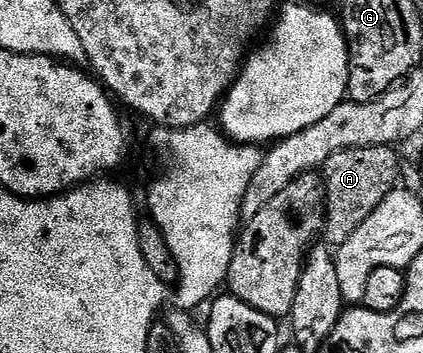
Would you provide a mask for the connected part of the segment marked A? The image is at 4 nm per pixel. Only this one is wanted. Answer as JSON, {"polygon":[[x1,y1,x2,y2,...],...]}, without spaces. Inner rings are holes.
{"polygon":[[392,147,348,148,329,159,323,169,325,186,325,226,323,240,340,246,371,218,373,211,398,187,397,156]]}

